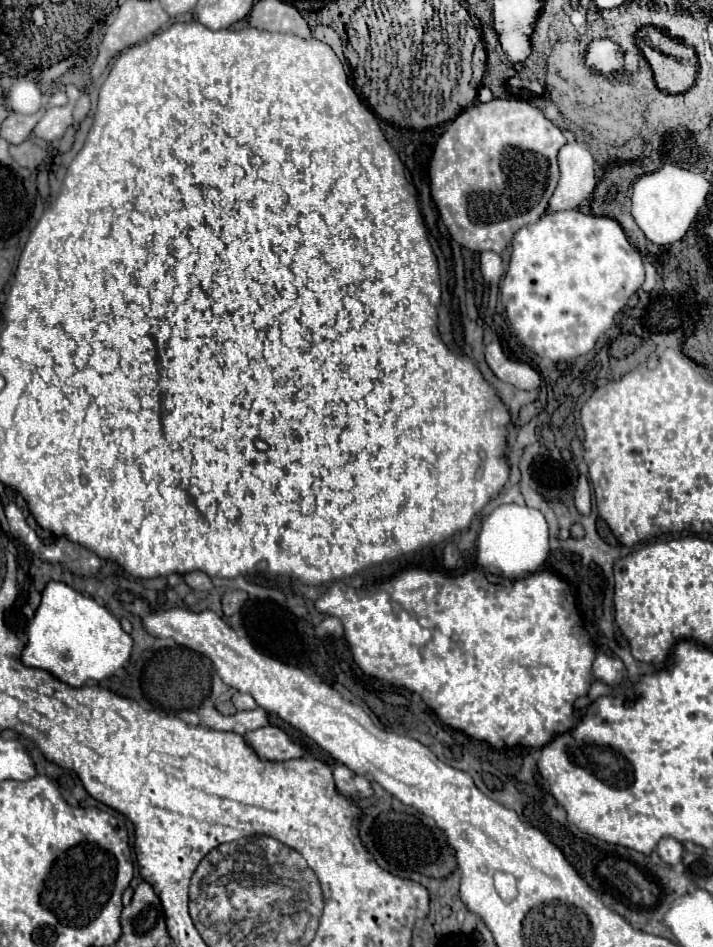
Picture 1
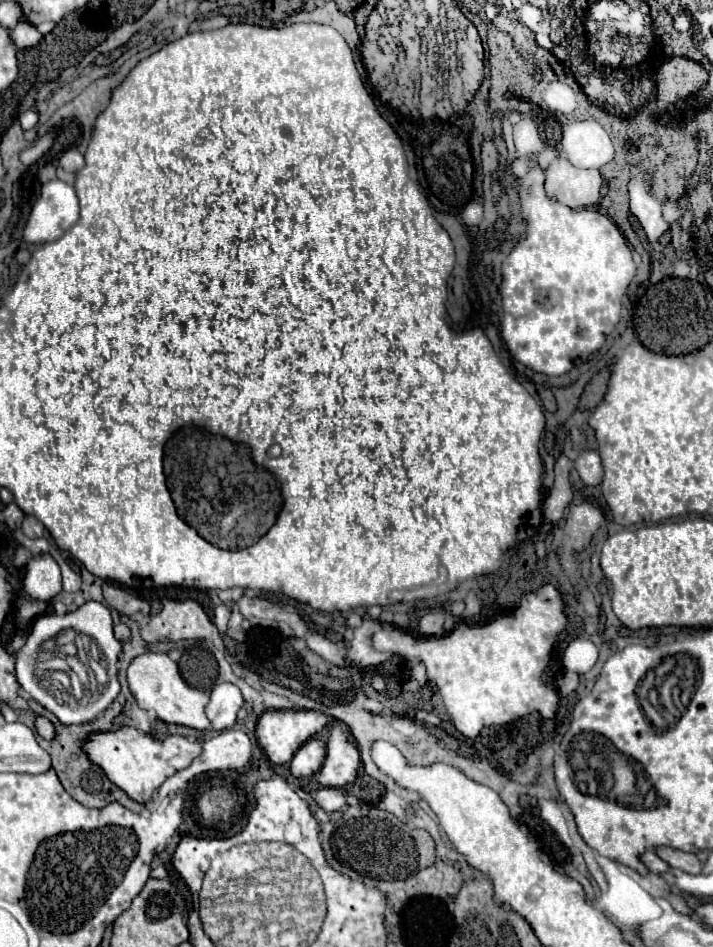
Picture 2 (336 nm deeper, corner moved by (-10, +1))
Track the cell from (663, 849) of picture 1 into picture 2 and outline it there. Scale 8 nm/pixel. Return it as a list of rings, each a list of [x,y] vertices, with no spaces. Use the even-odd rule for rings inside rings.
[[[648,849],[648,851],[642,855],[642,861],[646,863],[646,867],[648,867],[652,873],[666,873],[666,871],[670,871],[668,863],[664,863],[664,861],[656,855],[654,849]]]

